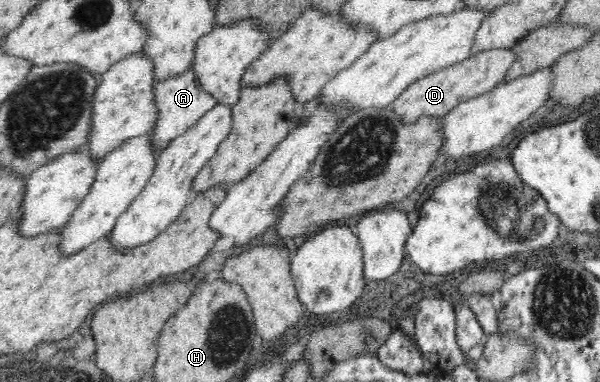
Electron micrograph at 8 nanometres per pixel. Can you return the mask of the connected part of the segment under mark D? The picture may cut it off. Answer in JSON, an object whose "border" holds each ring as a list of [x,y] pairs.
{"border":[[[491,48],[479,51],[475,55],[457,63],[443,67],[424,75],[421,79],[406,87],[393,101],[397,116],[407,123],[419,120],[421,116],[445,116],[458,103],[469,98],[484,94],[505,80],[505,75],[511,70],[517,60],[517,53],[511,48]]]}

